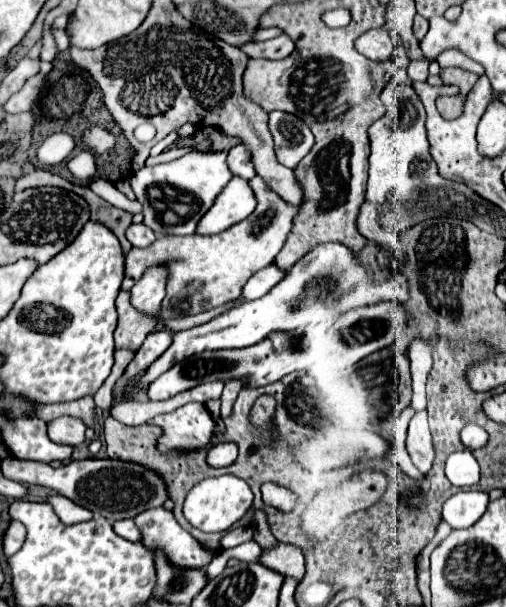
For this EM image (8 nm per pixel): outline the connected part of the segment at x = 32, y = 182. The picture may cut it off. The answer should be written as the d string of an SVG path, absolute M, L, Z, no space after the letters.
M32 170L30 174L26 174L24 178L18 180L16 184L16 192L20 190L26 190L26 188L38 188L38 186L60 186L60 188L68 188L68 180L56 176L56 174L50 174L48 170Z

